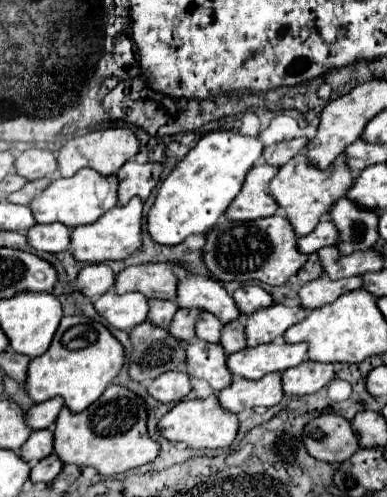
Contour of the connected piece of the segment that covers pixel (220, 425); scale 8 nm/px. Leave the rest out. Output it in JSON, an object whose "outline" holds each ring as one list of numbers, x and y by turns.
{"outline":[[215,397,183,399,157,423,157,431,171,443,185,443,189,449,221,449,229,447,237,435,237,415,223,411]]}

